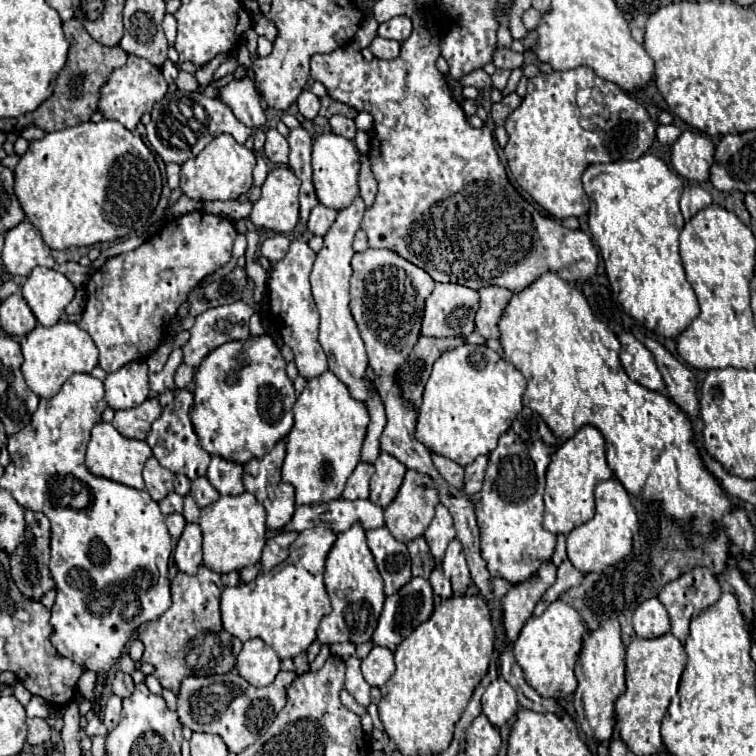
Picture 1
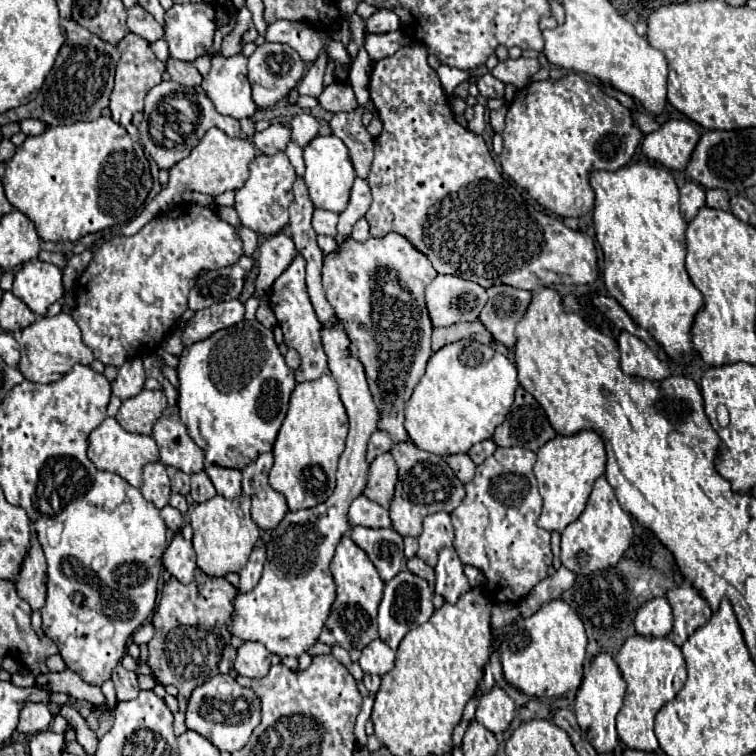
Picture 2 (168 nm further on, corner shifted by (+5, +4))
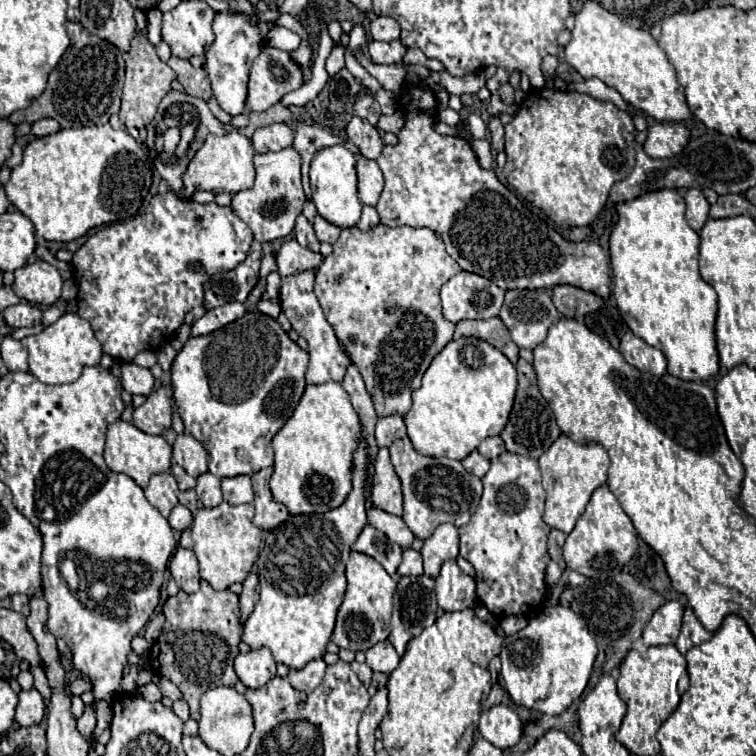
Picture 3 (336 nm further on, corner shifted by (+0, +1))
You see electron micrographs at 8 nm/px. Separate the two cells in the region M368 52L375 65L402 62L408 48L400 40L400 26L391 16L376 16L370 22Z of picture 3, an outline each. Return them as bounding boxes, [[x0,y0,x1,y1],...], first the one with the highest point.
[[369,16,400,42],[368,39,408,65]]

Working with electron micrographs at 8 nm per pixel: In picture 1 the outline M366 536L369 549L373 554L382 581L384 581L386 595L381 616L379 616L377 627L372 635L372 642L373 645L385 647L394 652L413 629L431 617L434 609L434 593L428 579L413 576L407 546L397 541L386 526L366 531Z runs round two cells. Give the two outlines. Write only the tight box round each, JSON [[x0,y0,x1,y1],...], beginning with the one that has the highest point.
[[366,526,412,596],[372,576,434,652]]

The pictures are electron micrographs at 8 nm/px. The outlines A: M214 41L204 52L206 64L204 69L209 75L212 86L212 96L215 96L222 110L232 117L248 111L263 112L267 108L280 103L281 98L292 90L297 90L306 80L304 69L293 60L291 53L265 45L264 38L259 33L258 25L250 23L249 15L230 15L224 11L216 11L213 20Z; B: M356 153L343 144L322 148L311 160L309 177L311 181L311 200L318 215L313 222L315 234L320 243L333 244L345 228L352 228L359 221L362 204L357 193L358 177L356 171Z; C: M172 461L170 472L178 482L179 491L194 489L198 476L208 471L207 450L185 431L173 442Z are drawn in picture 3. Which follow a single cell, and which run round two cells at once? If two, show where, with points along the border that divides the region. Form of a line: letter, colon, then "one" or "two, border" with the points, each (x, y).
A: two, border (264, 44), (251, 63), (245, 100), (245, 109), (247, 111)
B: two, border (318, 215), (320, 214), (332, 223), (344, 228)
C: two, border (173, 462), (178, 463), (195, 479)

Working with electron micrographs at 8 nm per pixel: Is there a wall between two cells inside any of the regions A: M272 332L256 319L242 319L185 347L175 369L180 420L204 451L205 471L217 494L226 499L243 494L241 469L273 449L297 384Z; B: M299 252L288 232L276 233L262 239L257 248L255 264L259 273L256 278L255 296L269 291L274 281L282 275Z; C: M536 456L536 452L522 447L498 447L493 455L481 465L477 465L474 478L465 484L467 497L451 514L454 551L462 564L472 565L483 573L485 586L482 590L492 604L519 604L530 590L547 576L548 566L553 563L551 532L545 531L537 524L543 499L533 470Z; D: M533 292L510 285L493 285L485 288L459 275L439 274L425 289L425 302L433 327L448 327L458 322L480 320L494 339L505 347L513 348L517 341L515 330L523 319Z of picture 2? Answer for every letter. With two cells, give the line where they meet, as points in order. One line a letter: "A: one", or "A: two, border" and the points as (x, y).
A: two, border (206, 465), (217, 464), (240, 470)
B: one
C: one
D: two, border (487, 288), (488, 297), (478, 315), (479, 319)

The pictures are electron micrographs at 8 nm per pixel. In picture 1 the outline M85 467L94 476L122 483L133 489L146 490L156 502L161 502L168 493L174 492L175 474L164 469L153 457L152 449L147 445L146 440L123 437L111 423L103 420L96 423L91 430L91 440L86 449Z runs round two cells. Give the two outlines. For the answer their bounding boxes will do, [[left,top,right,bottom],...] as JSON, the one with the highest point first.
[[85,420,152,490],[142,457,175,502]]

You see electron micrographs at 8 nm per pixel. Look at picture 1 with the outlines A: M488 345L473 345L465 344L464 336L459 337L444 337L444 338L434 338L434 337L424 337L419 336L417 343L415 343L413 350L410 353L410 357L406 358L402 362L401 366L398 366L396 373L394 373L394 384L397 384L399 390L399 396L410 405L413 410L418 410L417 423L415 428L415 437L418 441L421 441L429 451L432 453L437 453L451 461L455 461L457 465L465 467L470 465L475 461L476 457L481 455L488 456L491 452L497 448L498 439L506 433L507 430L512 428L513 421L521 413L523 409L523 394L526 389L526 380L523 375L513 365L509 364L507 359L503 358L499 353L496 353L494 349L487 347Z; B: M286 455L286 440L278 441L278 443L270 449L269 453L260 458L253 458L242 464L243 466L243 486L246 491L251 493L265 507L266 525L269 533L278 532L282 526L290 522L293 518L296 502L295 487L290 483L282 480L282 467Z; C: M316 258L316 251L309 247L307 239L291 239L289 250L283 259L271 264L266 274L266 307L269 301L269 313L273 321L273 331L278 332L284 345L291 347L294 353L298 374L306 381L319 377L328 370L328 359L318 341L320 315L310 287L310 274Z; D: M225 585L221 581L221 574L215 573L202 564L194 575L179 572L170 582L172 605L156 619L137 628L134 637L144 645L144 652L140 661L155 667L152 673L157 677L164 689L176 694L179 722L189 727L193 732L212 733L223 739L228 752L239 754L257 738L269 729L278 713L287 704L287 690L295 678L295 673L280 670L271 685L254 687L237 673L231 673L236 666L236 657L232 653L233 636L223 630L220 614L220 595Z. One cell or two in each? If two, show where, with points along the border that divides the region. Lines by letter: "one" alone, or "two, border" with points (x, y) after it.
A: two, border (464, 344), (447, 349), (432, 364), (429, 376), (424, 384), (418, 409)
B: one
C: one
D: two, border (229, 672), (186, 675), (180, 681), (176, 694)

